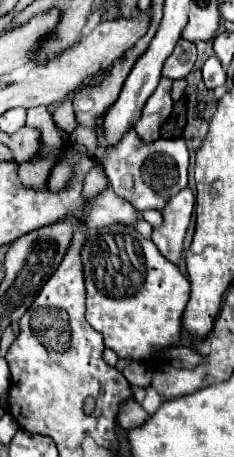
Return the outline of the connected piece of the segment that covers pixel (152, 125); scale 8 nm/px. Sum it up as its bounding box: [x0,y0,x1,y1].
[134,78,174,142]

